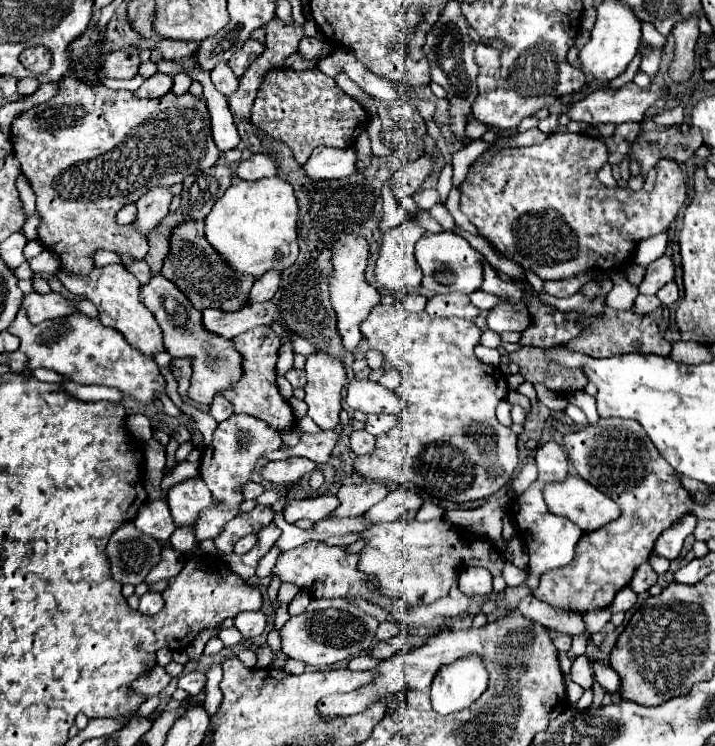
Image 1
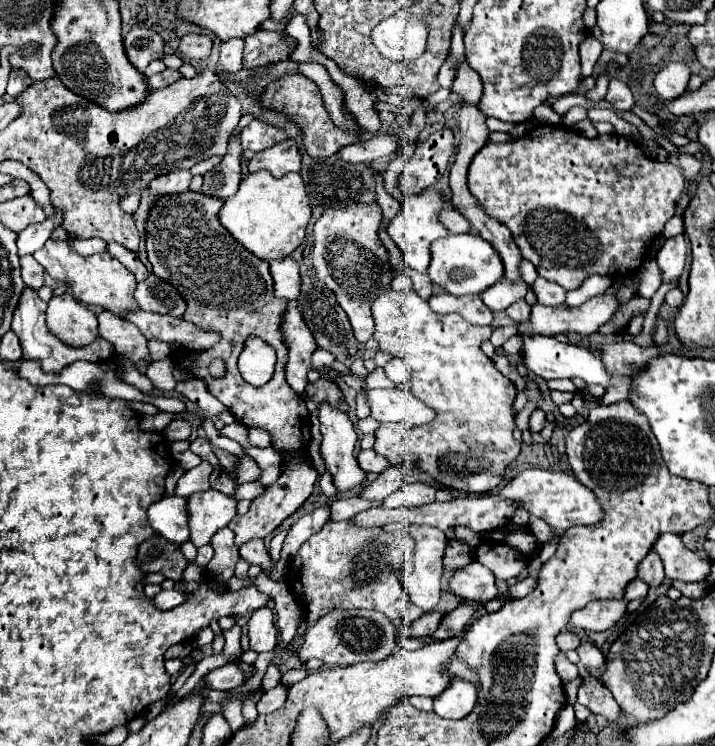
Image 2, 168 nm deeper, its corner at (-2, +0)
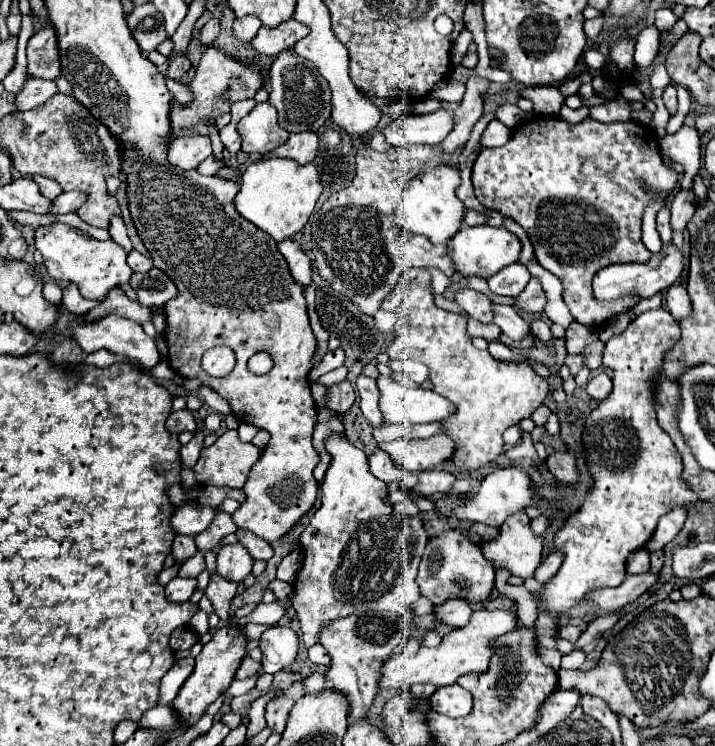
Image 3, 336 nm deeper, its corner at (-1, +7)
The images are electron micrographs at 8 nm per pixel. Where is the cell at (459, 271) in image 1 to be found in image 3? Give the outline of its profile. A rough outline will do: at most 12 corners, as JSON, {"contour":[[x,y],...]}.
{"contour":[[462,226],[448,242],[456,270],[490,278],[518,262],[506,228]]}

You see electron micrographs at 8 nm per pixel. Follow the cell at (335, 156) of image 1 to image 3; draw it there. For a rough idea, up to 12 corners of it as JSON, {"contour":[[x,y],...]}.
{"contour":[[440,108],[394,120],[382,132],[392,146],[438,144],[454,128]]}

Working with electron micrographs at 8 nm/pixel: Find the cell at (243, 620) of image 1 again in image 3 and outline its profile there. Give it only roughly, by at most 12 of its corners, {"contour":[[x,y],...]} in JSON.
{"contour":[[286,626],[262,634],[262,672],[276,674],[298,656]]}

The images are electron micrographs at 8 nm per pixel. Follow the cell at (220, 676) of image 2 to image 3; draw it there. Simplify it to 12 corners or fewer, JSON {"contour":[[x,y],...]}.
{"contour":[[250,656],[242,660],[236,678],[248,678],[260,672],[260,662]]}

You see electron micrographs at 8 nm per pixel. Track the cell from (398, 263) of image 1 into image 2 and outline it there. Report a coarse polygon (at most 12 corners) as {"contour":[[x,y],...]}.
{"contour":[[437,191],[407,195],[387,233],[425,273],[429,245],[447,235]]}

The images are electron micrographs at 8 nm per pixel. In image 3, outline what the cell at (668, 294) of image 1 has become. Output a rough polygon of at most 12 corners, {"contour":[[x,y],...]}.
{"contour":[[682,284],[666,292],[666,306],[678,322],[690,316],[692,302]]}

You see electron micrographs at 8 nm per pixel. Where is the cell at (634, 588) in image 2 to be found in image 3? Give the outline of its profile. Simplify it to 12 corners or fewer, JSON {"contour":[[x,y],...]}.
{"contour":[[642,546],[626,562],[628,574],[650,570],[650,554]]}

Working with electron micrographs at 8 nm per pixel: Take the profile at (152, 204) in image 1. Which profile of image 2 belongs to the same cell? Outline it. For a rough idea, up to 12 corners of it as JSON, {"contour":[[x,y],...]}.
{"contour":[[171,171],[151,181],[155,197],[181,195],[189,189],[189,171]]}

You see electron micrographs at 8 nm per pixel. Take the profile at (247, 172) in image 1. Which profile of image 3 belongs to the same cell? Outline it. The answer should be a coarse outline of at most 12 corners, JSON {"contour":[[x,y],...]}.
{"contour":[[314,132],[290,134],[282,148],[264,158],[282,156],[308,164],[320,152]]}

